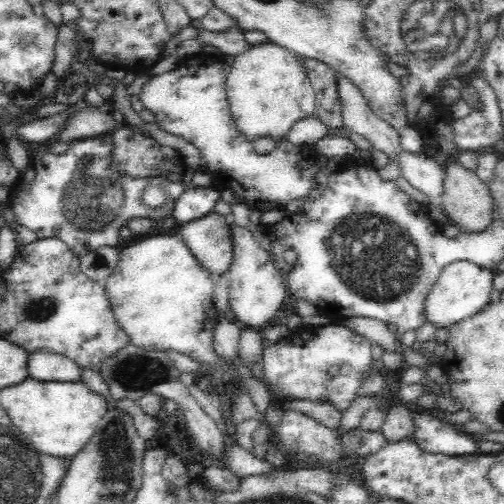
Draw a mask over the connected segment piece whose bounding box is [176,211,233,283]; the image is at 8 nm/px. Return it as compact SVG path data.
M213 211L204 218L183 223L176 235L182 238L200 265L210 271L212 282L215 283L220 275L226 275L233 252L232 233L225 218Z

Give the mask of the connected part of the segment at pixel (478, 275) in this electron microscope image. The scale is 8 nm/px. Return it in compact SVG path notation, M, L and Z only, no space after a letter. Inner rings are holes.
M452 261L441 269L434 282L424 306L426 321L432 322L436 328L444 328L467 319L480 312L490 302L490 292L493 288L494 270L480 267L470 261Z

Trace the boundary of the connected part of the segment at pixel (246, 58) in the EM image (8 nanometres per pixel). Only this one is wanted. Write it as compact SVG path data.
M266 41L251 45L233 59L227 98L236 126L248 141L271 137L280 144L296 121L315 115L316 94L299 55Z

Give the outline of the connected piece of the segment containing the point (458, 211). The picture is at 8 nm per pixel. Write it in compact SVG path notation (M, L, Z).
M454 158L445 167L443 191L438 200L447 218L456 223L466 233L482 232L496 218L493 211L493 200L483 180L472 169L464 168Z

